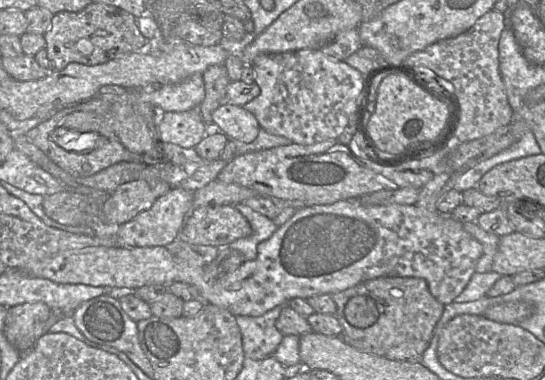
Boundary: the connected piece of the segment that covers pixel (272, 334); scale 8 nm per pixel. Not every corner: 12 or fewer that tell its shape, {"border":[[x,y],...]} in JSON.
{"border":[[287,303],[261,316],[235,316],[245,357],[273,356],[284,336],[275,321]]}

